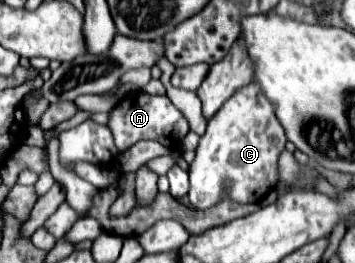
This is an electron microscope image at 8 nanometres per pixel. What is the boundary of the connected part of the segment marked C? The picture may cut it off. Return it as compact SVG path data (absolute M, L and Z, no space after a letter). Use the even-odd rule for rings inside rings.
M252 80L248 86L238 88L226 104L208 120L206 134L200 138L200 144L196 148L196 158L190 164L190 192L188 198L194 208L210 208L220 200L222 194L222 180L230 178L232 180L232 198L240 204L248 202L260 202L276 184L276 166L278 166L278 156L284 150L286 136L284 128L278 122L274 114L274 104L266 98L262 88Z

